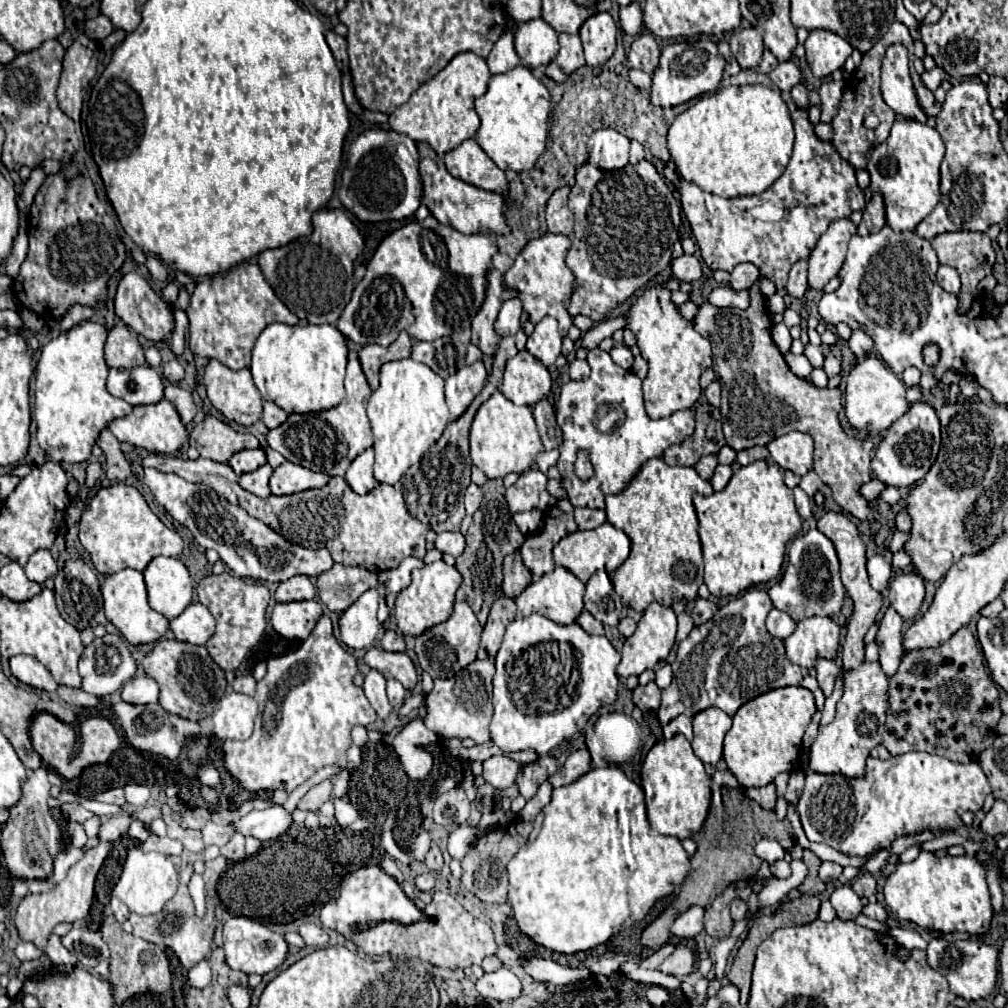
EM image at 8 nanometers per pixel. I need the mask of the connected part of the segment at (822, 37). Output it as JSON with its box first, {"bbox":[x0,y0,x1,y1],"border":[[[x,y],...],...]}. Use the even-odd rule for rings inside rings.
{"bbox":[805,29,853,77],"border":[[[825,29],[811,31],[805,41],[805,49],[807,63],[815,77],[829,77],[833,71],[841,69],[853,51],[843,37]]]}

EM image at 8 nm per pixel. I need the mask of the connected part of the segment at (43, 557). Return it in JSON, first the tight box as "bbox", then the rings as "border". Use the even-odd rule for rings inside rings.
{"bbox":[25,549,57,583],"border":[[[41,549],[41,551],[35,551],[27,565],[25,565],[25,573],[31,581],[35,583],[43,583],[45,579],[49,577],[55,577],[57,575],[57,561],[53,559],[51,551],[49,549]]]}

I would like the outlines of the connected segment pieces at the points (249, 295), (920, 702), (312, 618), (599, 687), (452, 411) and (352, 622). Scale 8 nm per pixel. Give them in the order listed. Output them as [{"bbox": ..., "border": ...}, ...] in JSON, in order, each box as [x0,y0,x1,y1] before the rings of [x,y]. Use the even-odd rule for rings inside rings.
[{"bbox":[187,263,299,369],"border":[[[241,263],[227,273],[199,281],[191,295],[187,317],[189,347],[193,355],[217,359],[231,369],[249,367],[253,343],[267,325],[277,321],[287,325],[299,323],[299,319],[281,303],[281,299],[277,299],[277,295],[265,281],[259,265],[255,263]]]},{"bbox":[883,625,1003,763],"border":[[[967,625],[939,647],[915,649],[903,655],[899,671],[889,679],[889,705],[883,745],[891,755],[927,751],[955,763],[977,759],[997,737],[997,723],[1003,715],[999,709],[999,689],[991,681],[985,657]],[[957,685],[965,689],[959,697],[961,701],[953,693]]]},{"bbox":[271,601,323,639],"border":[[[317,601],[275,603],[271,625],[285,639],[307,639],[321,613],[323,611]]]},{"bbox":[491,613,621,755],"border":[[[533,613],[529,617],[517,617],[513,619],[507,629],[505,629],[505,637],[503,637],[503,643],[499,647],[499,653],[495,657],[495,677],[493,677],[493,719],[491,719],[491,741],[503,751],[503,753],[515,753],[515,751],[527,751],[527,749],[533,749],[537,755],[545,755],[549,753],[553,747],[557,747],[559,743],[563,743],[565,739],[569,739],[571,735],[575,735],[577,731],[581,731],[585,727],[585,723],[589,721],[591,715],[595,715],[601,707],[607,707],[607,705],[613,705],[615,699],[617,699],[617,689],[619,689],[619,677],[615,673],[617,665],[621,661],[621,655],[619,651],[611,645],[611,641],[603,635],[589,635],[587,631],[583,631],[577,623],[571,623],[571,625],[559,625],[559,623],[553,623],[551,619],[539,615],[539,613]]]},{"bbox":[445,361,487,421],"border":[[[483,361],[465,365],[455,375],[445,379],[445,399],[449,407],[449,421],[459,419],[467,411],[467,407],[479,395],[485,383],[487,383],[487,371]]]},{"bbox":[339,589,381,649],"border":[[[377,589],[365,591],[339,619],[341,641],[349,649],[369,649],[381,624],[377,621]]]}]

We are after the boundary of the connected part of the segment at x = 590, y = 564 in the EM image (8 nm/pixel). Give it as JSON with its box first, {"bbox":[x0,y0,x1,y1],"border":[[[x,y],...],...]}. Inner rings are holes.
{"bbox":[553,523,631,583],"border":[[[603,523],[601,527],[585,531],[577,530],[563,537],[553,547],[553,559],[555,563],[563,565],[573,575],[577,575],[577,579],[581,579],[583,583],[587,583],[589,577],[599,569],[603,569],[611,579],[615,569],[629,557],[629,545],[631,545],[629,537],[623,531],[617,531],[611,523]]]}

